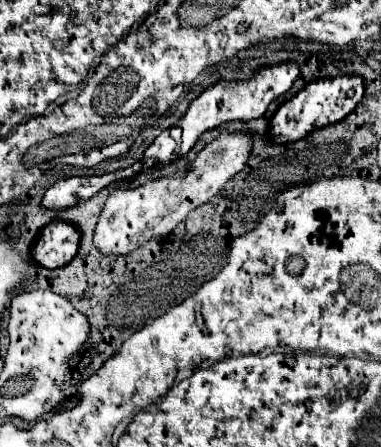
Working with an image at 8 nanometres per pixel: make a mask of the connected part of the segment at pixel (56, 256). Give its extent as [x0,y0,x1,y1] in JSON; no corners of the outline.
[31,221,79,269]

